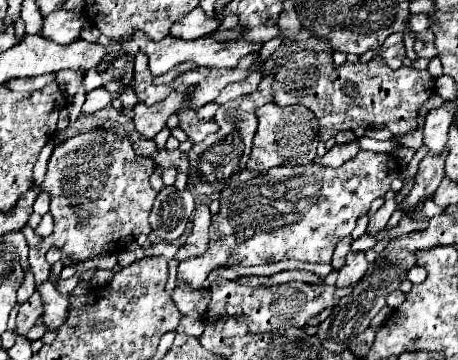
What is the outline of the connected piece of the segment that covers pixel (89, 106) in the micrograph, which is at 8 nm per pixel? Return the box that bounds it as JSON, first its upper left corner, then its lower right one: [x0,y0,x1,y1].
[81,86,118,116]

